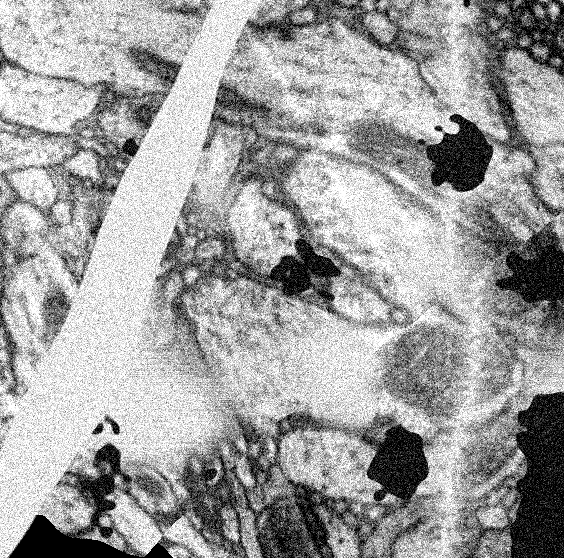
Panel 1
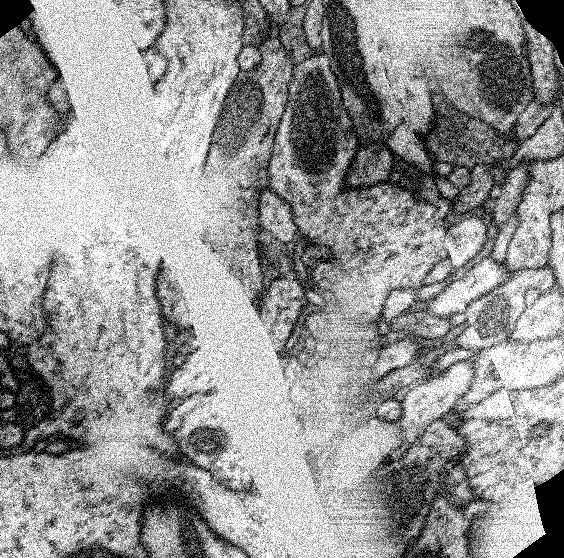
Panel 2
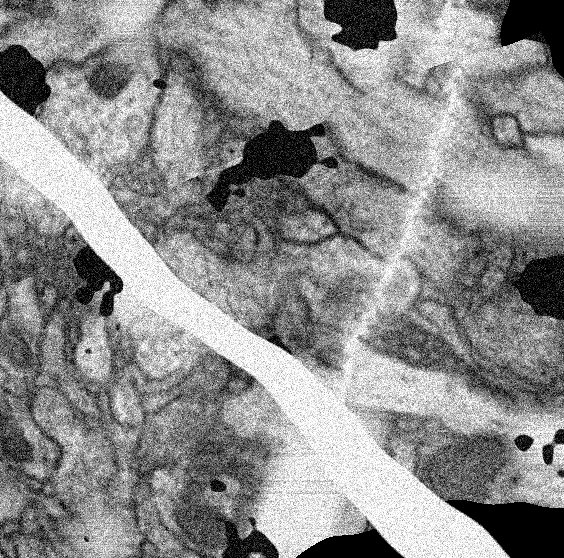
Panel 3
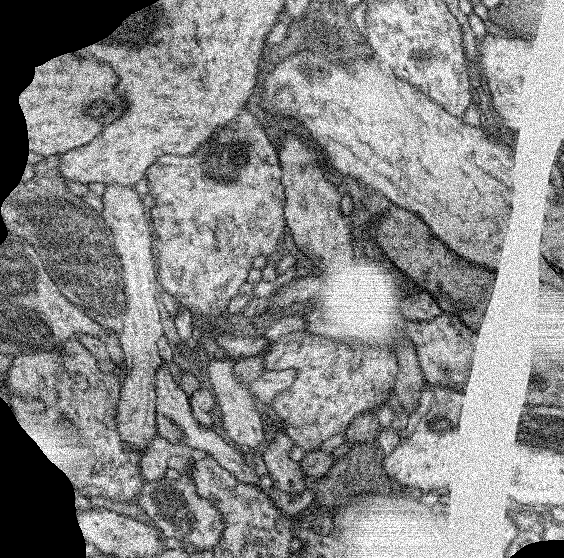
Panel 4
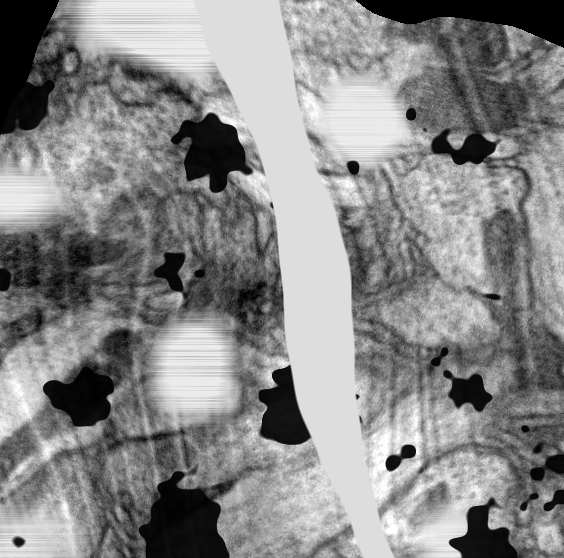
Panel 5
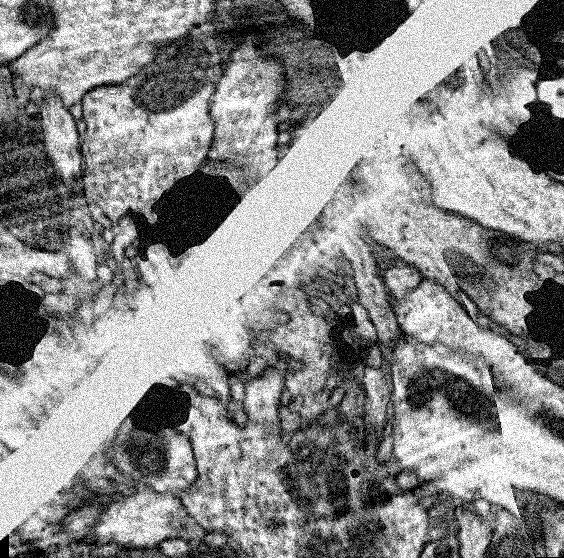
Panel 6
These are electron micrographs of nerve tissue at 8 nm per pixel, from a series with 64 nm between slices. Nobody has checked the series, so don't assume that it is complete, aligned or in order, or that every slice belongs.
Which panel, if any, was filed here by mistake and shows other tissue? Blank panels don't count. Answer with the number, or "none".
none

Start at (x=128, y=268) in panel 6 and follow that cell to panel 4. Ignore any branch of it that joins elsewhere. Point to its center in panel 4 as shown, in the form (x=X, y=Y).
(x=190, y=384)

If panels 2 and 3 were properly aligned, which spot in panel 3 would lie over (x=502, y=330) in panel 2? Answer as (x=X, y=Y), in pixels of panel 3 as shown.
(x=3, y=352)

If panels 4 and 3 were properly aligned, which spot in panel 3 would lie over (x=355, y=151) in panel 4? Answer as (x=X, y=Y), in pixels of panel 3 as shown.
(x=242, y=76)

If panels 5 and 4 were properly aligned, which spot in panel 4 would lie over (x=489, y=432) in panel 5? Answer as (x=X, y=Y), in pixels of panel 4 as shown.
(x=379, y=77)

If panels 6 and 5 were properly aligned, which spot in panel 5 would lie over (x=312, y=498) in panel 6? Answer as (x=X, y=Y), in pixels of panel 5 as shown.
(x=108, y=223)

